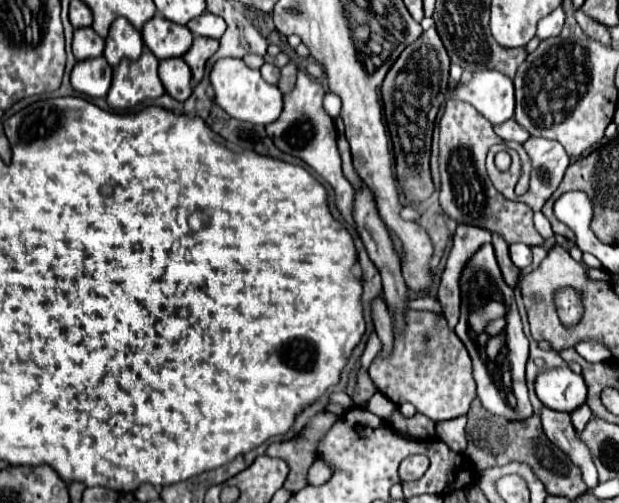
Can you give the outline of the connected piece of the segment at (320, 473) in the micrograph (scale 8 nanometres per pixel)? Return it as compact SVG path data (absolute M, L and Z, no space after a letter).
M314 461L314 465L310 467L310 471L308 471L308 485L322 485L322 483L326 483L328 479L330 479L330 467L326 465L326 463L322 463L322 461Z

